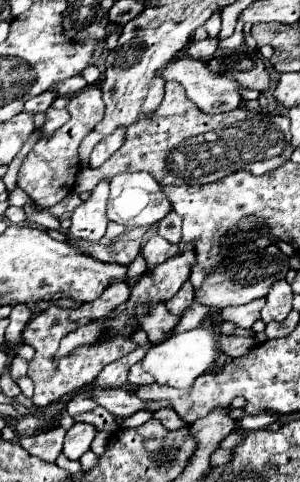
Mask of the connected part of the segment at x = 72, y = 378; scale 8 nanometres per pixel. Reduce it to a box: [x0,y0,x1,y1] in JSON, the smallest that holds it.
[23,307,137,407]

